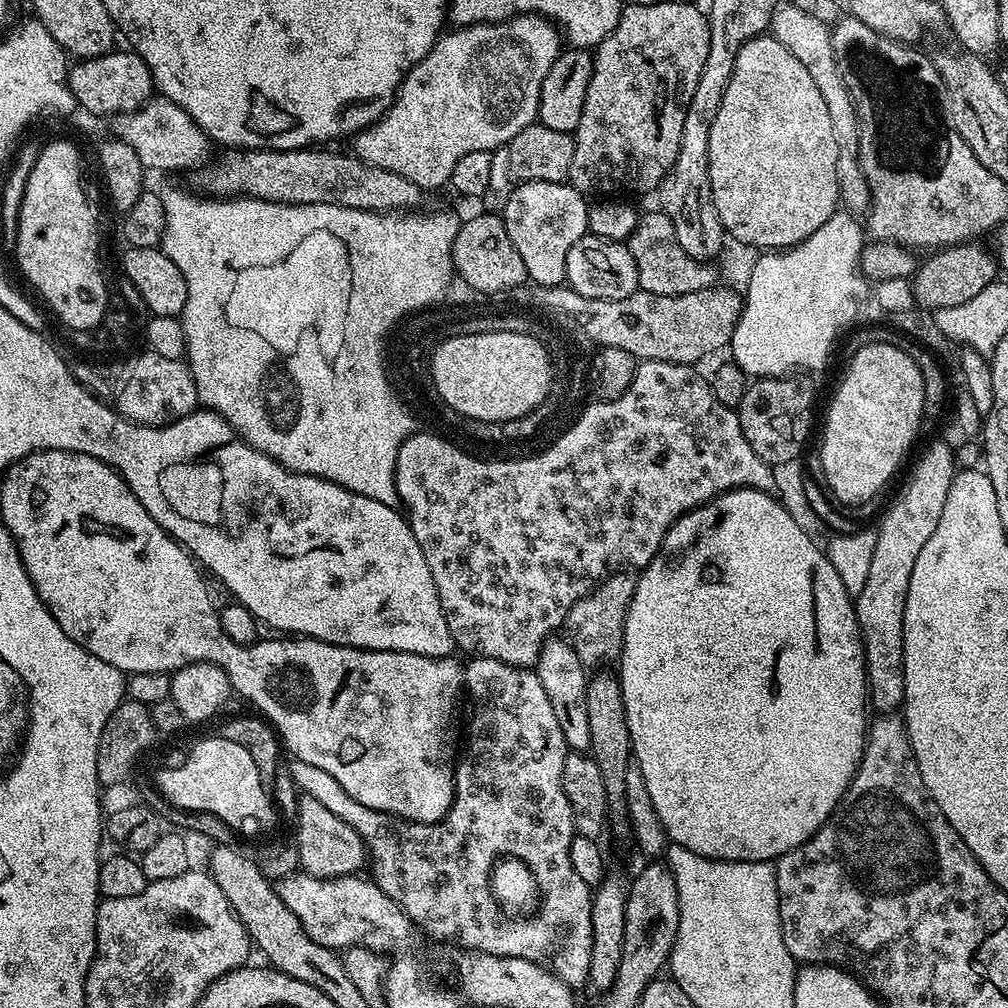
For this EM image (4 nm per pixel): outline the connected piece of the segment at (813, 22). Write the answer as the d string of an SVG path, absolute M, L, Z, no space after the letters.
M784 2L772 15L770 34L778 42L782 42L782 46L786 46L786 50L790 50L790 54L794 54L794 58L798 58L798 62L806 66L806 70L810 70L810 78L814 78L814 86L818 86L818 91L826 101L834 143L838 145L840 204L853 214L867 213L872 203L872 195L860 165L860 123L853 89L844 85L844 76L840 73L836 61L832 45L832 28L825 21L810 18L806 10L798 10L795 2Z

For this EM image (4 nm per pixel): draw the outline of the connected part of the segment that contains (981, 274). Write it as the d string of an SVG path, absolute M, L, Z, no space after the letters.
M980 242L956 244L952 248L941 248L933 251L928 261L921 263L911 277L912 294L917 305L929 310L946 306L962 306L962 302L970 302L974 294L986 290L992 281L997 279L998 265L995 255L988 252Z

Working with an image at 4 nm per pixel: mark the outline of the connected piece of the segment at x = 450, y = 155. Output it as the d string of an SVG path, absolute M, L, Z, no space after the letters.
M521 14L512 16L508 20L500 20L496 24L469 24L467 26L457 27L456 32L445 31L436 45L425 54L419 62L405 74L400 88L396 91L396 99L389 106L388 111L384 113L381 120L364 129L363 132L357 132L354 137L354 154L364 163L372 165L374 168L385 168L394 174L402 174L410 182L414 182L419 188L431 190L431 188L440 188L451 181L454 174L454 166L466 154L474 154L474 150L483 152L492 152L497 148L505 147L526 126L530 126L537 119L540 110L540 95L542 94L542 82L546 74L550 74L550 66L554 66L556 59L560 57L562 51L562 33L550 20L545 20L543 16L535 14Z

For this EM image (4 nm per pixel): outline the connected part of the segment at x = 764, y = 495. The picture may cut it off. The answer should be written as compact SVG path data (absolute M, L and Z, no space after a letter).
M736 488L676 519L658 554L636 576L634 598L626 614L624 647L620 649L619 664L622 702L626 706L633 757L638 766L642 766L646 790L654 801L654 810L658 810L658 818L669 841L685 848L692 856L705 856L711 860L775 862L806 843L826 823L828 815L844 797L848 783L856 776L856 766L864 753L866 729L870 723L870 716L864 713L864 707L867 709L870 701L856 605L846 586L842 586L838 570L834 570L828 560L827 551L806 536L772 492Z

